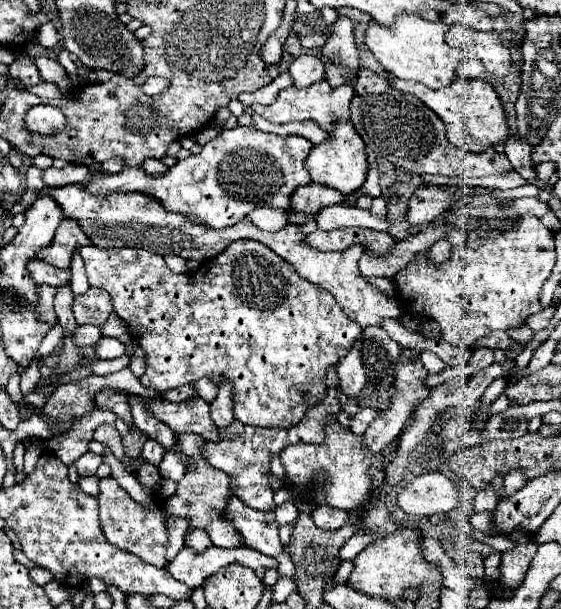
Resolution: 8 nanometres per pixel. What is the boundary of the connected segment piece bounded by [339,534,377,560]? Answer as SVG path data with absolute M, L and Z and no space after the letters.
M353 534L341 548L339 548L339 556L341 556L341 560L353 560L369 542L373 542L373 540L377 540L377 534Z

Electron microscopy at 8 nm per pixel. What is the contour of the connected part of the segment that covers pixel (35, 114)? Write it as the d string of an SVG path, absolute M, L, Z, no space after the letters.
M39 104L31 108L25 116L25 122L31 132L41 134L53 134L55 130L61 130L65 126L63 112L49 104Z

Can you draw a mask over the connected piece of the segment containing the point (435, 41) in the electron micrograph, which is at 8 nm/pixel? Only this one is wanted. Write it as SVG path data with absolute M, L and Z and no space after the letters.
M411 14L399 16L393 22L393 26L379 26L375 20L371 20L365 44L389 74L401 80L421 82L427 88L435 90L435 88L445 88L457 80L457 64L465 58L463 50L455 50L447 46L447 42L443 40L447 28L449 28L447 24L429 22Z

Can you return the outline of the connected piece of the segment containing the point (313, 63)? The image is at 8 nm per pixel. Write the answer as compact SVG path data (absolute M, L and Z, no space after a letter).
M309 54L297 56L293 60L293 64L289 66L289 72L293 76L293 84L307 86L307 84L315 84L315 82L323 80L325 68L327 68L327 62L323 62L323 60L325 58L321 58L319 54L317 56L309 56Z

